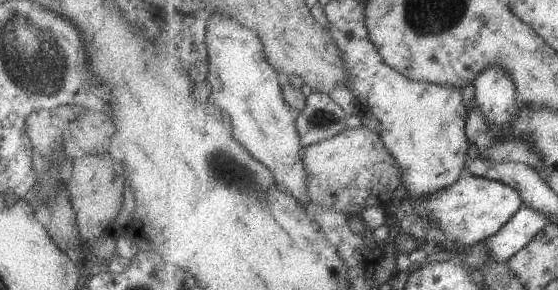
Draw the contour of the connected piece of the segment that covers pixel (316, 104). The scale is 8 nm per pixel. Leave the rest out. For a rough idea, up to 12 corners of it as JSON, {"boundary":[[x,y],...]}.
{"boundary":[[313,92],[296,119],[307,148],[348,128],[346,111]]}

